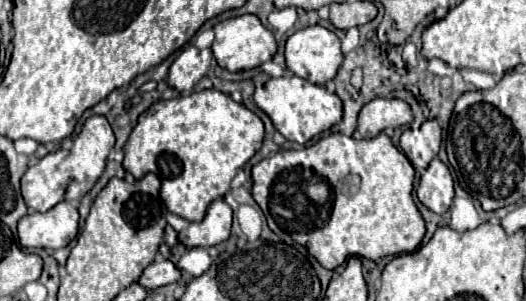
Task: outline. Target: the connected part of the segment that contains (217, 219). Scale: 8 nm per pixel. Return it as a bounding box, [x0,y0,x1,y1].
[179,198,233,248]

